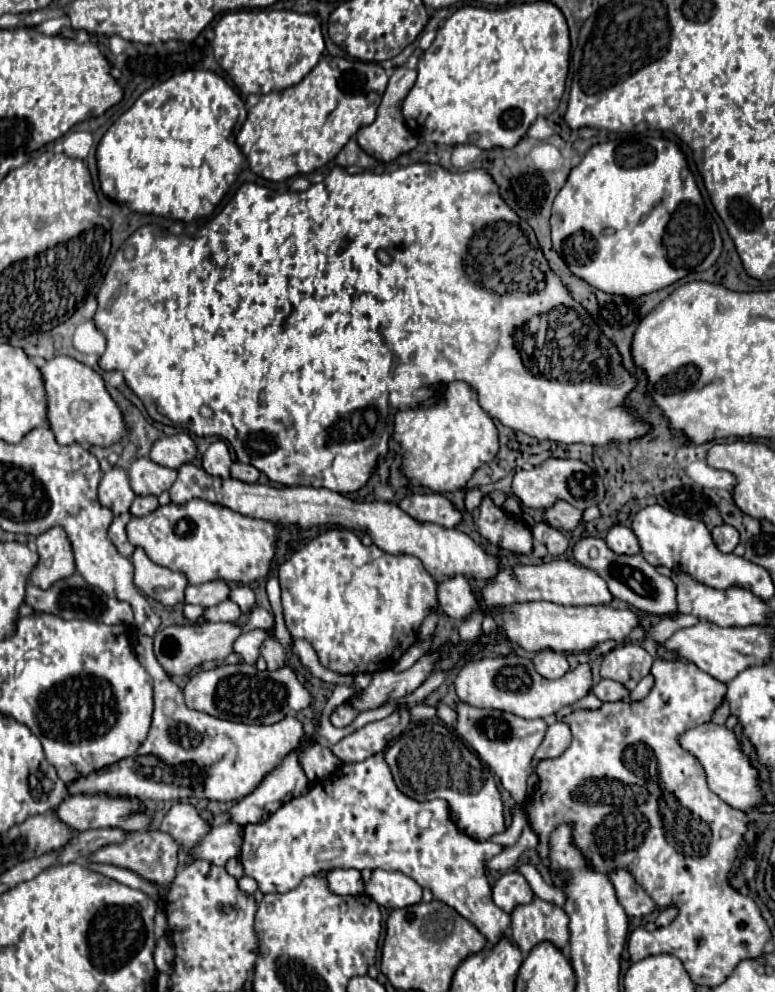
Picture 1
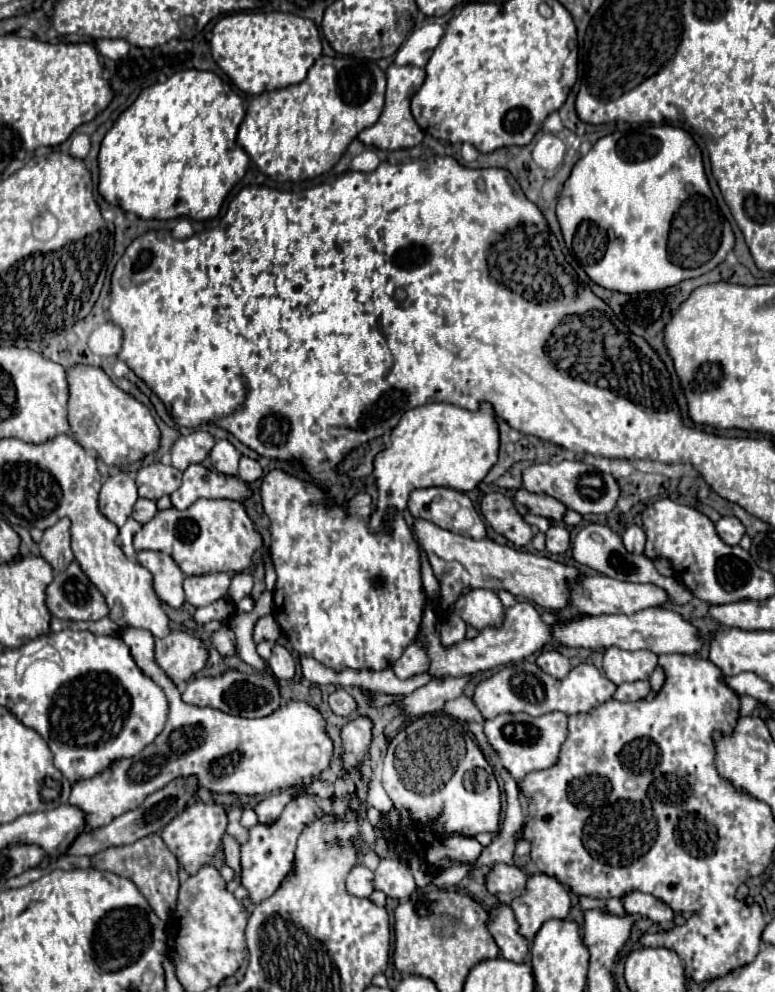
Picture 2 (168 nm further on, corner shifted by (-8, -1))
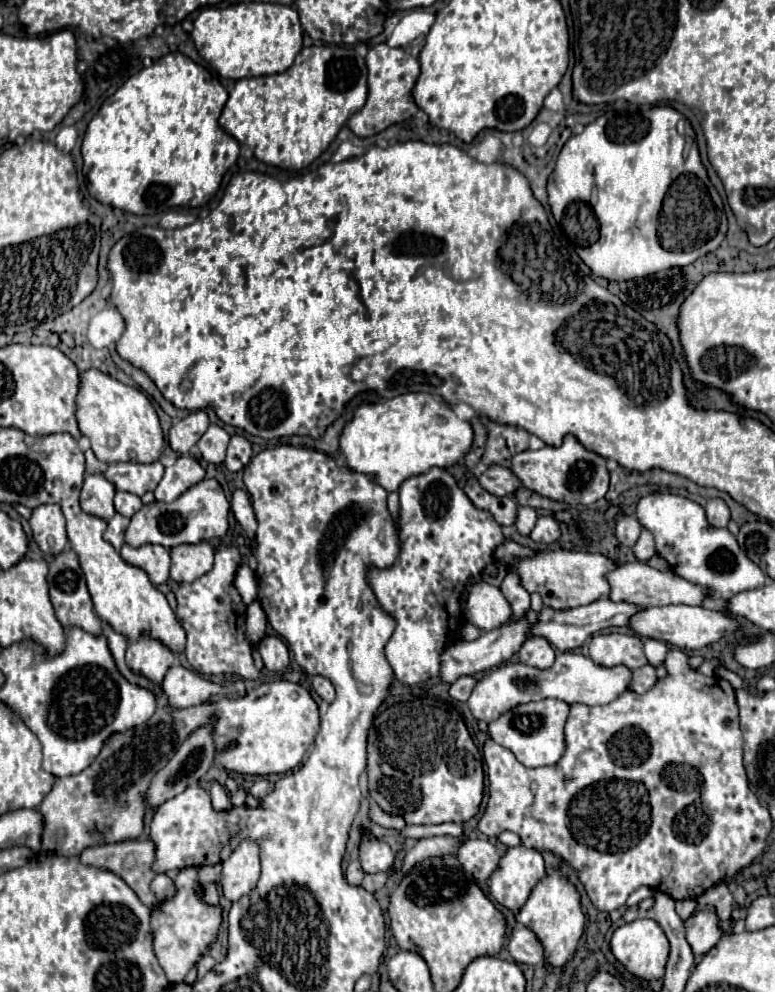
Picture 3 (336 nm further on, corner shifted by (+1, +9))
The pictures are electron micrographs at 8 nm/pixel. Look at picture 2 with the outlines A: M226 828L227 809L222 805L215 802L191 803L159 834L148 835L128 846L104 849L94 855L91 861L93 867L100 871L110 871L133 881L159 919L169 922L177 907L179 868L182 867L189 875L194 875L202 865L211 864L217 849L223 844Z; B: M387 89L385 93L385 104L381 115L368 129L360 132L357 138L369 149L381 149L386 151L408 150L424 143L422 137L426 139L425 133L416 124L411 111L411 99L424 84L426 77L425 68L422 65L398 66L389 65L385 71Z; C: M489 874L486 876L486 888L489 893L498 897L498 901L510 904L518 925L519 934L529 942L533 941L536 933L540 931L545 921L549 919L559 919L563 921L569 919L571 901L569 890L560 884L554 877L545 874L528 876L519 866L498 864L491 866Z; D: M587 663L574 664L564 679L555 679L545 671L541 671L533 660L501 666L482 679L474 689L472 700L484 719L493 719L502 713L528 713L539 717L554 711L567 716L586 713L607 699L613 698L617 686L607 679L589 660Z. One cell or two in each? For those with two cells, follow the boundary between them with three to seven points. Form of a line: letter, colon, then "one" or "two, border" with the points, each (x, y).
A: two, border (160, 833), (161, 839), (181, 866)
B: one
C: two, border (528, 876), (524, 890), (508, 903)
D: one

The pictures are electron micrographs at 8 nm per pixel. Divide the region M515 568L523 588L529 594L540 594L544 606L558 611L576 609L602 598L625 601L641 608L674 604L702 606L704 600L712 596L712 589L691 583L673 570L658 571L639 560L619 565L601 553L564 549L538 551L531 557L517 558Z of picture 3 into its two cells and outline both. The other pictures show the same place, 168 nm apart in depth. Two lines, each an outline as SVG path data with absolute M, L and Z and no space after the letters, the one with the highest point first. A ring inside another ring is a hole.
M564 549L538 551L531 557L517 558L515 564L523 588L529 594L540 594L544 606L558 611L576 609L598 599L608 598L611 587L607 581L607 574L618 566L618 562L601 553Z
M636 560L620 564L615 570L607 574L607 581L611 587L608 598L611 601L625 601L641 608L664 607L665 605L684 604L702 606L705 599L712 596L712 589L691 583L677 575L673 570L658 571L650 567L647 562Z

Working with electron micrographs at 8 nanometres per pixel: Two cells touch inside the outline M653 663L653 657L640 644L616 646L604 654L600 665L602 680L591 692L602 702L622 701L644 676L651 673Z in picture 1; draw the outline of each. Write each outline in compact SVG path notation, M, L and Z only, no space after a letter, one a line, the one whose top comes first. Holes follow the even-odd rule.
M622 644L604 654L600 676L620 682L626 689L632 690L644 676L651 673L653 663L653 657L640 644Z
M602 679L592 687L591 692L602 702L614 703L626 698L631 690L626 689L624 684L615 682L615 680Z

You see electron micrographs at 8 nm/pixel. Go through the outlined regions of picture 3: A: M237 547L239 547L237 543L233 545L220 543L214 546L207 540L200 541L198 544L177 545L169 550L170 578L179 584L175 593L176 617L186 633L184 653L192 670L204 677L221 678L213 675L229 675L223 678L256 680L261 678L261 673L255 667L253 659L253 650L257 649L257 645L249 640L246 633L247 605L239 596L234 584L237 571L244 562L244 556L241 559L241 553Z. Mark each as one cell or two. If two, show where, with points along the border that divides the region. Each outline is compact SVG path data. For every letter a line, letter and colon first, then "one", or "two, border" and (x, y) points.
A: two, border (215, 546), (211, 567), (191, 582), (183, 581), (178, 583)

